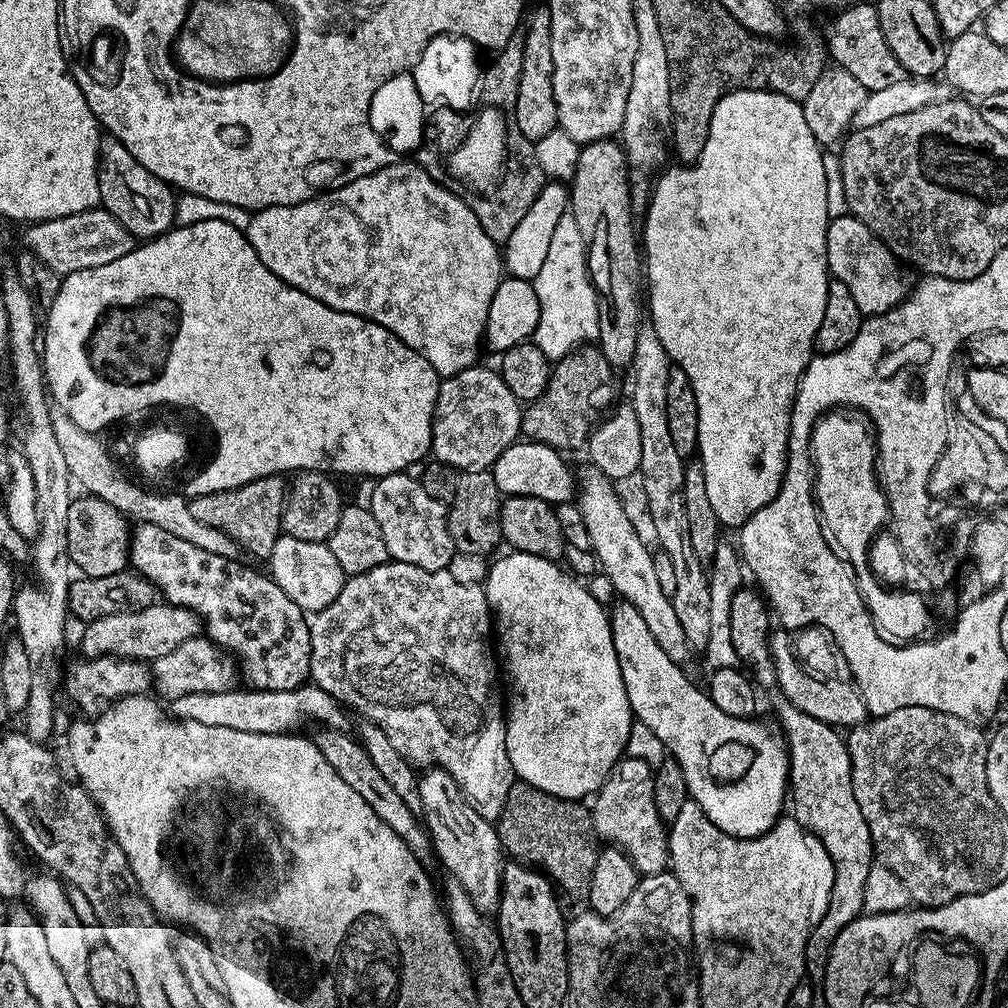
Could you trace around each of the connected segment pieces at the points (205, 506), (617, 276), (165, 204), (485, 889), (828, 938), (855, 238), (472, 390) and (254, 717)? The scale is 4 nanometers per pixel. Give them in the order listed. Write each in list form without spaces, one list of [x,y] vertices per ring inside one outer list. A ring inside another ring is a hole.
[[[283,475],[258,478],[249,484],[243,484],[230,490],[214,494],[202,494],[188,500],[190,518],[222,530],[241,549],[252,556],[267,558],[274,550],[274,542],[282,534],[280,523],[284,513],[284,497],[288,494],[288,484]]]
[[[615,139],[595,140],[581,147],[577,169],[570,181],[570,214],[578,222],[578,230],[582,230],[588,247],[588,276],[603,297],[598,306],[600,353],[612,368],[631,369],[638,330],[646,318],[642,303],[642,248],[638,243],[637,221],[636,224],[632,221],[628,158]]]
[[[105,135],[100,142],[100,163],[98,165],[98,190],[100,204],[137,241],[153,240],[176,224],[176,197],[169,184],[162,182],[142,162],[138,162],[120,140]]]
[[[438,767],[427,769],[419,777],[423,823],[432,837],[432,851],[437,861],[444,863],[444,868],[470,894],[470,902],[478,906],[485,914],[495,913],[500,907],[500,887],[504,877],[506,863],[505,853],[500,847],[500,835],[496,833],[496,825],[491,820],[482,818],[478,810],[472,808],[472,801],[464,795],[464,791]]]
[[[783,694],[777,695],[776,716],[780,719],[779,731],[786,737],[788,749],[791,815],[826,846],[826,854],[830,854],[834,866],[834,886],[830,890],[828,909],[812,927],[804,955],[807,975],[820,982],[824,979],[832,943],[847,924],[864,912],[862,893],[866,890],[866,874],[870,874],[874,863],[870,826],[866,826],[866,818],[862,818],[862,810],[858,810],[858,801],[854,798],[845,737],[833,725],[810,718],[810,714],[795,708]]]
[[[849,214],[829,219],[826,250],[831,279],[843,282],[850,289],[854,302],[858,302],[861,317],[881,316],[906,299],[910,284],[900,273],[901,261],[857,216]]]
[[[473,366],[453,376],[441,379],[438,398],[432,415],[432,450],[431,455],[442,463],[455,468],[457,472],[486,472],[508,446],[515,443],[521,435],[521,401],[510,394],[510,386],[500,377],[495,367],[480,368]]]
[[[237,686],[225,692],[206,694],[186,694],[171,701],[170,712],[177,720],[202,722],[202,726],[230,726],[230,730],[246,730],[246,734],[270,734],[278,736],[291,733],[299,724],[307,720],[329,728],[345,727],[344,712],[339,700],[335,700],[326,690],[315,686],[301,686],[294,690],[263,692],[261,688]]]

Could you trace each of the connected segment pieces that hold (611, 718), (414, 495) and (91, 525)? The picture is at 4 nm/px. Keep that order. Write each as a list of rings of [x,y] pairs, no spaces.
[[[515,550],[509,551],[507,554],[509,556],[504,556],[501,560],[494,561],[493,564],[491,561],[487,565],[482,587],[488,599],[488,607],[491,608],[494,617],[494,636],[498,641],[502,676],[506,681],[506,750],[512,763],[512,769],[523,783],[534,786],[538,790],[546,790],[550,794],[561,796],[567,800],[591,797],[599,792],[604,784],[604,779],[610,774],[610,770],[616,765],[617,760],[625,755],[628,735],[634,723],[632,707],[626,698],[626,686],[622,682],[622,670],[618,666],[618,654],[614,654],[612,621],[605,605],[598,603],[594,594],[590,594],[587,587],[571,571],[565,570],[563,567],[560,569],[561,565],[557,561],[538,558],[534,554]]]
[[[407,471],[391,472],[390,475],[381,476],[373,483],[376,485],[372,488],[370,507],[379,528],[382,530],[382,539],[386,541],[386,550],[389,557],[397,564],[418,566],[422,570],[430,570],[431,572],[445,571],[454,555],[445,505],[430,498],[430,494],[426,494],[426,490],[422,490],[420,481],[415,475],[408,475],[412,474]]]
[[[77,495],[66,510],[66,550],[73,569],[77,573],[94,578],[106,578],[106,574],[125,571],[130,564],[130,540],[126,535],[126,528],[124,532],[123,523],[125,524],[122,514],[114,506],[102,502],[97,496]]]

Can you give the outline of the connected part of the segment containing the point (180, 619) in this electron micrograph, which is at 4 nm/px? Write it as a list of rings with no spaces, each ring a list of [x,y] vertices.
[[[157,602],[146,610],[134,610],[133,612],[123,612],[122,614],[110,614],[110,618],[98,618],[89,620],[83,625],[84,633],[80,636],[80,648],[85,657],[94,656],[116,656],[120,660],[138,660],[141,662],[151,662],[170,654],[170,650],[178,650],[182,642],[190,638],[201,635],[202,621],[199,616],[195,616],[189,608],[180,608],[177,604],[167,602]]]

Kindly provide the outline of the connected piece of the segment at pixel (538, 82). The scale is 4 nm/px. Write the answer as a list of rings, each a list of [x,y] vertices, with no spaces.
[[[546,6],[532,16],[528,24],[528,32],[523,33],[524,37],[524,61],[522,62],[522,78],[518,86],[518,98],[514,115],[515,131],[521,132],[530,141],[540,140],[544,135],[550,134],[558,128],[558,106],[554,100],[554,53],[550,51],[550,10]]]

